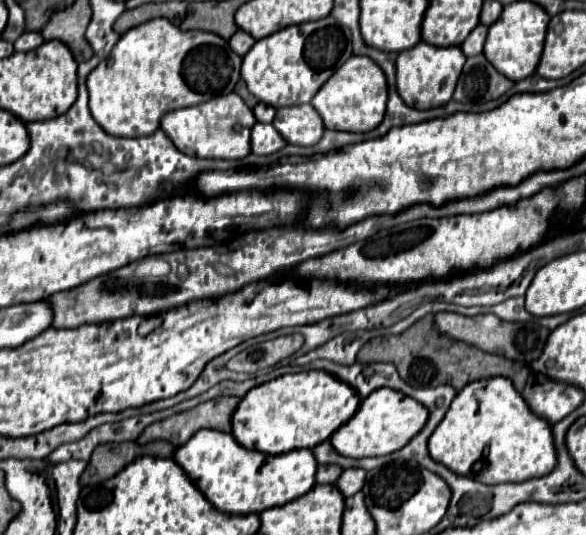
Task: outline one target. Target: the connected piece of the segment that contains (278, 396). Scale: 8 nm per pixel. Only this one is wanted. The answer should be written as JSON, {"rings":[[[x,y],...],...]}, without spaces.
{"rings":[[[308,371],[256,385],[240,401],[236,413],[232,413],[232,437],[246,449],[280,455],[294,449],[312,449],[326,441],[356,413],[360,397],[330,373]]]}

